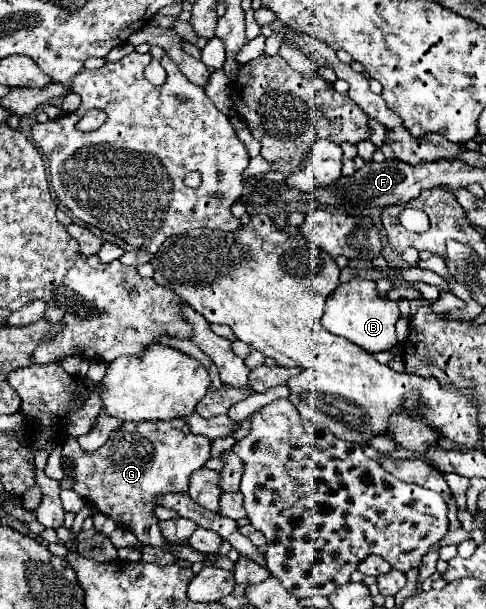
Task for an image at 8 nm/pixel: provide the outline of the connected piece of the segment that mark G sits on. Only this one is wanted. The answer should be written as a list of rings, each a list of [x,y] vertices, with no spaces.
[[[174,418],[172,422],[124,422],[118,430],[110,434],[104,446],[100,446],[94,452],[84,452],[76,438],[68,438],[62,446],[62,458],[68,458],[70,462],[70,478],[72,478],[72,490],[86,498],[98,512],[106,512],[118,528],[130,530],[142,544],[146,546],[158,546],[162,550],[172,552],[180,560],[188,562],[204,562],[208,554],[192,550],[188,544],[174,546],[160,534],[160,520],[154,514],[154,508],[158,506],[158,494],[170,494],[170,492],[186,492],[190,474],[206,464],[210,458],[210,438],[194,436],[182,418]]]

